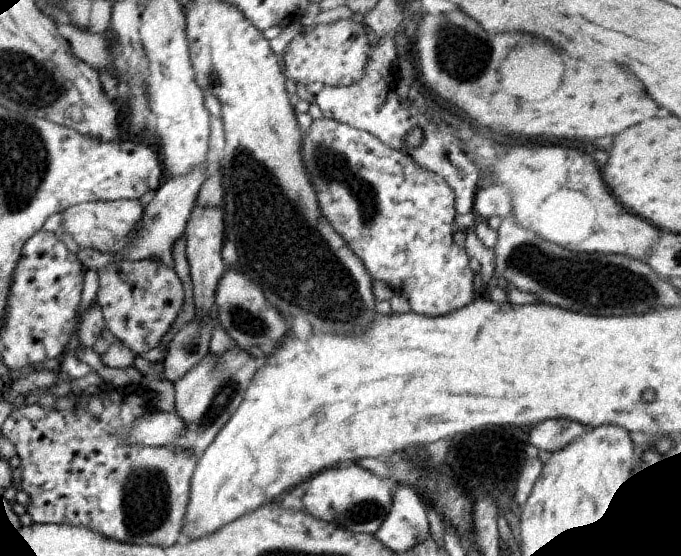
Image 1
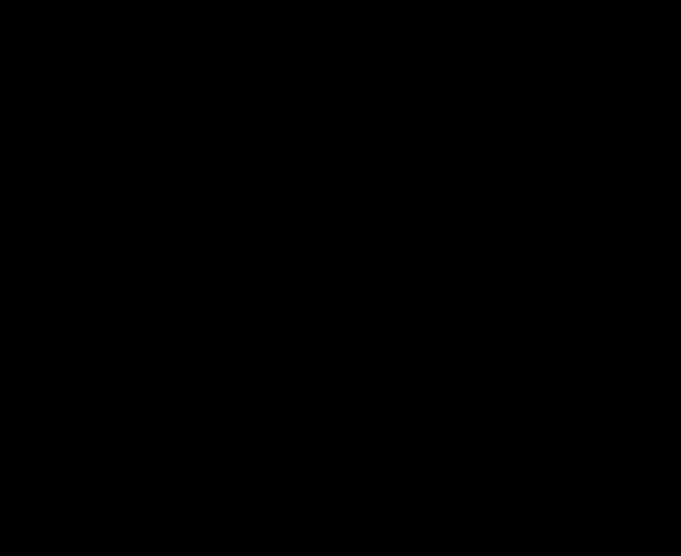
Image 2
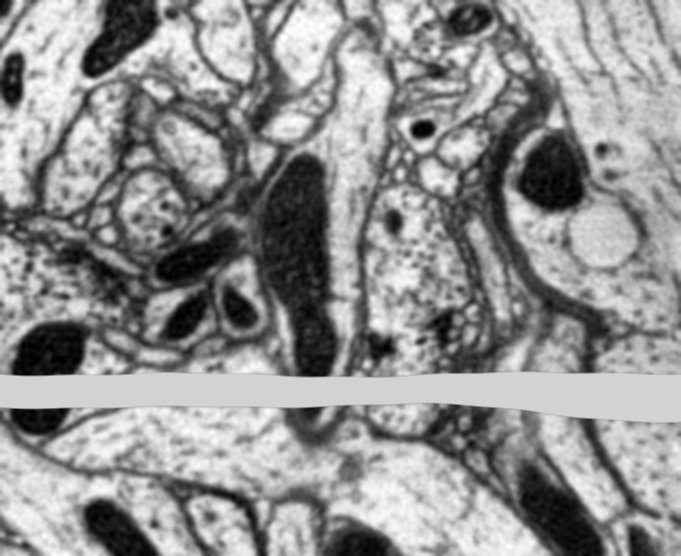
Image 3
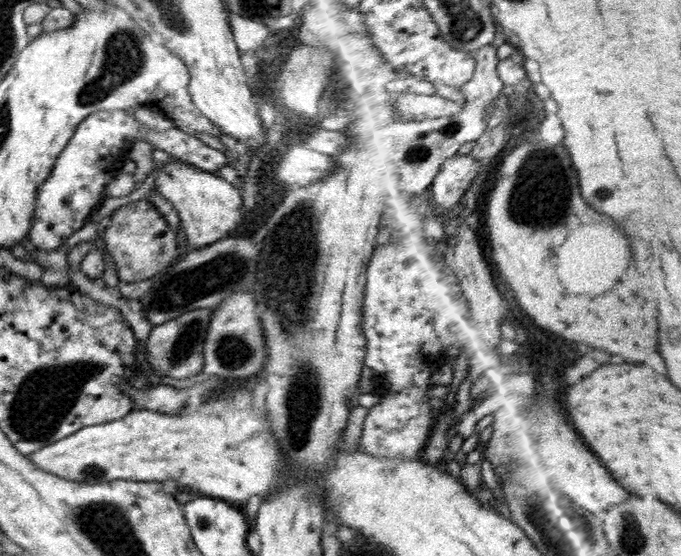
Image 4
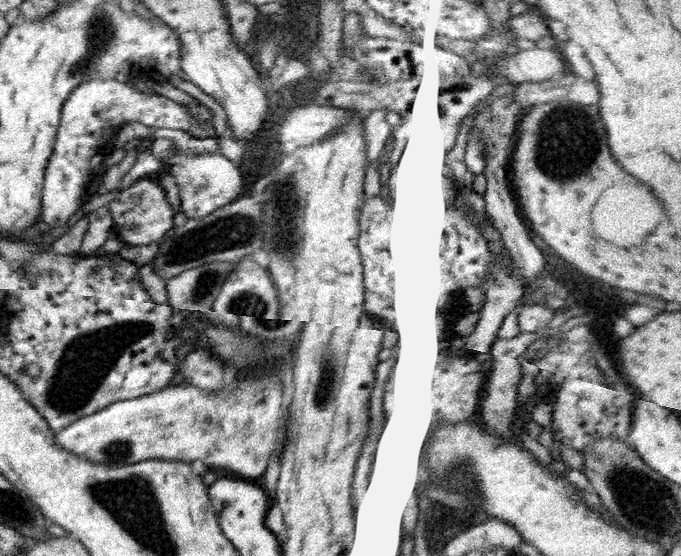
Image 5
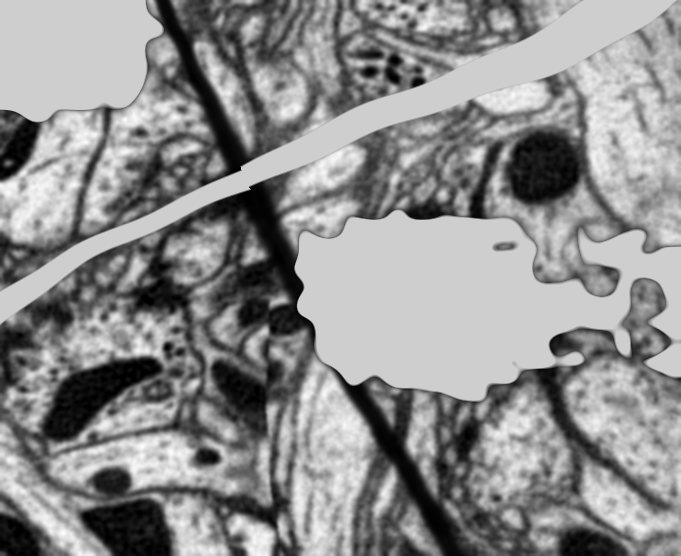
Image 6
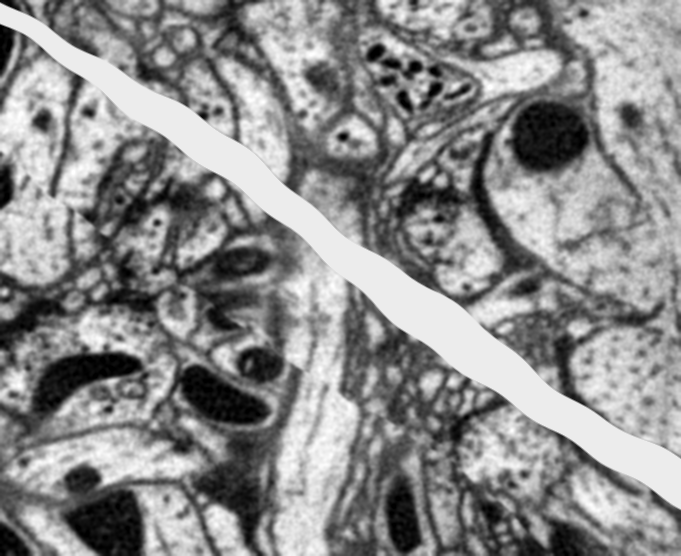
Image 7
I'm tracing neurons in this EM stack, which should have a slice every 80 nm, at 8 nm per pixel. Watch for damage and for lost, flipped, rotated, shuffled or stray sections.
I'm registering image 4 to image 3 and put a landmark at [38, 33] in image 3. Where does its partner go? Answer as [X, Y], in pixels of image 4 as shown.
[32, 67]

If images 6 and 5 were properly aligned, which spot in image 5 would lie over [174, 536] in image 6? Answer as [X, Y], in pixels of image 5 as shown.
[168, 507]

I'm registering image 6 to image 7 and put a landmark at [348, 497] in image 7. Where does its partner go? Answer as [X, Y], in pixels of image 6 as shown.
[373, 480]

